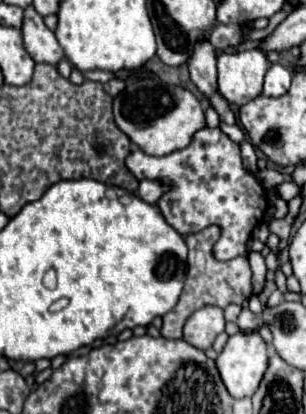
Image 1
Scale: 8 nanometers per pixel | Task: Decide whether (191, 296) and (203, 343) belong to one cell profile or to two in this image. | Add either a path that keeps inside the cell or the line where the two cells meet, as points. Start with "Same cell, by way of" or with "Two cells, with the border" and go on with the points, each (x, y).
Two cells, with the border (184, 339), (184, 325), (193, 315), (193, 312), (205, 306), (218, 306), (224, 309)

